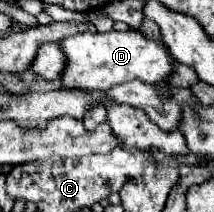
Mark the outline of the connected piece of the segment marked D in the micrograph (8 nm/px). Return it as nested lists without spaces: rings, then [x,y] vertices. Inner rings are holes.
[[[130,28],[126,32],[110,30],[106,34],[80,32],[66,42],[58,42],[66,56],[66,70],[60,82],[68,88],[88,88],[88,90],[108,90],[112,86],[142,80],[142,82],[164,82],[174,74],[174,64],[166,42],[160,38],[146,38],[142,32]]]

